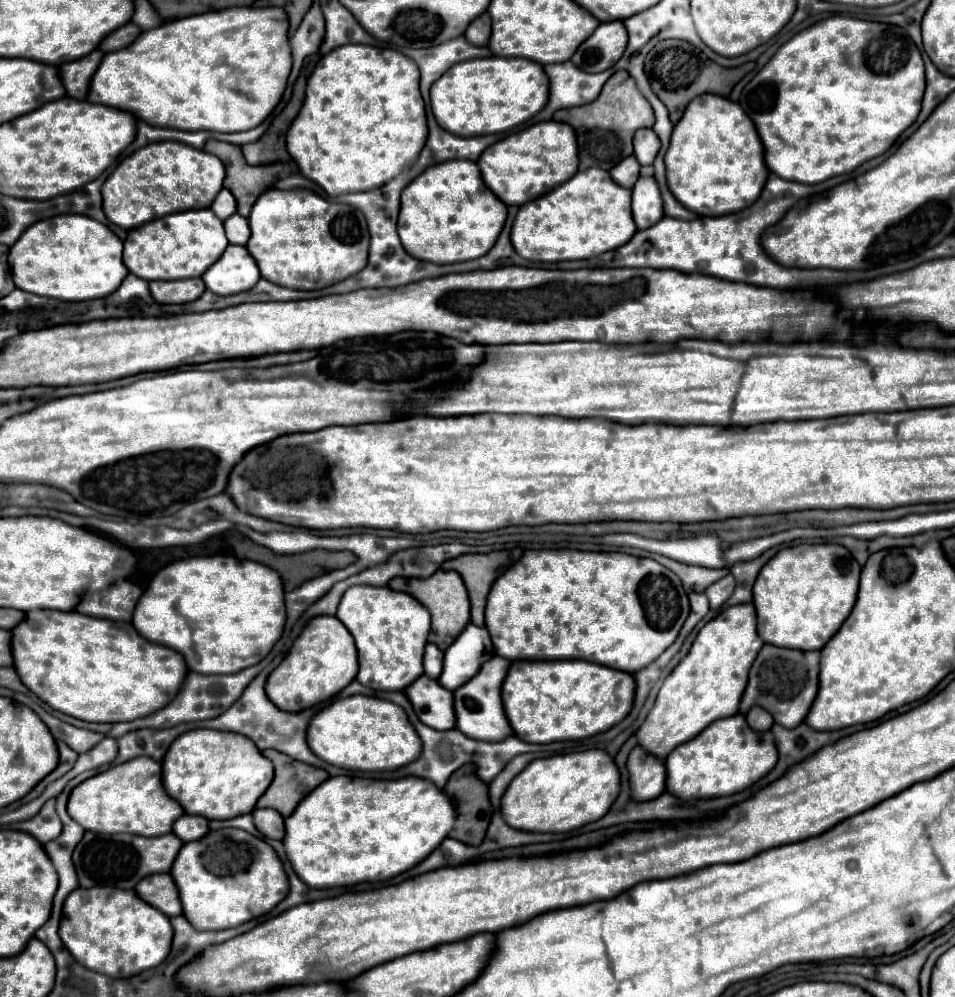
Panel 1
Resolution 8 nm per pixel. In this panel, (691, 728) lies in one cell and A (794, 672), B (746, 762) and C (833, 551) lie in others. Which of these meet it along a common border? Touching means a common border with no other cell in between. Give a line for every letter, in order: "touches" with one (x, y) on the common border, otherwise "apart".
A: touches (747, 677)
B: touches (700, 732)
C: touches (757, 622)

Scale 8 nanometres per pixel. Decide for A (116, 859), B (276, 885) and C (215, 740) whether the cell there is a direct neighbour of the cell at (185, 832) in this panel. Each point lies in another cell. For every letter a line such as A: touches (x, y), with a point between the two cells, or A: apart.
A: touches (178, 837)
B: touches (197, 838)
C: touches (198, 814)

